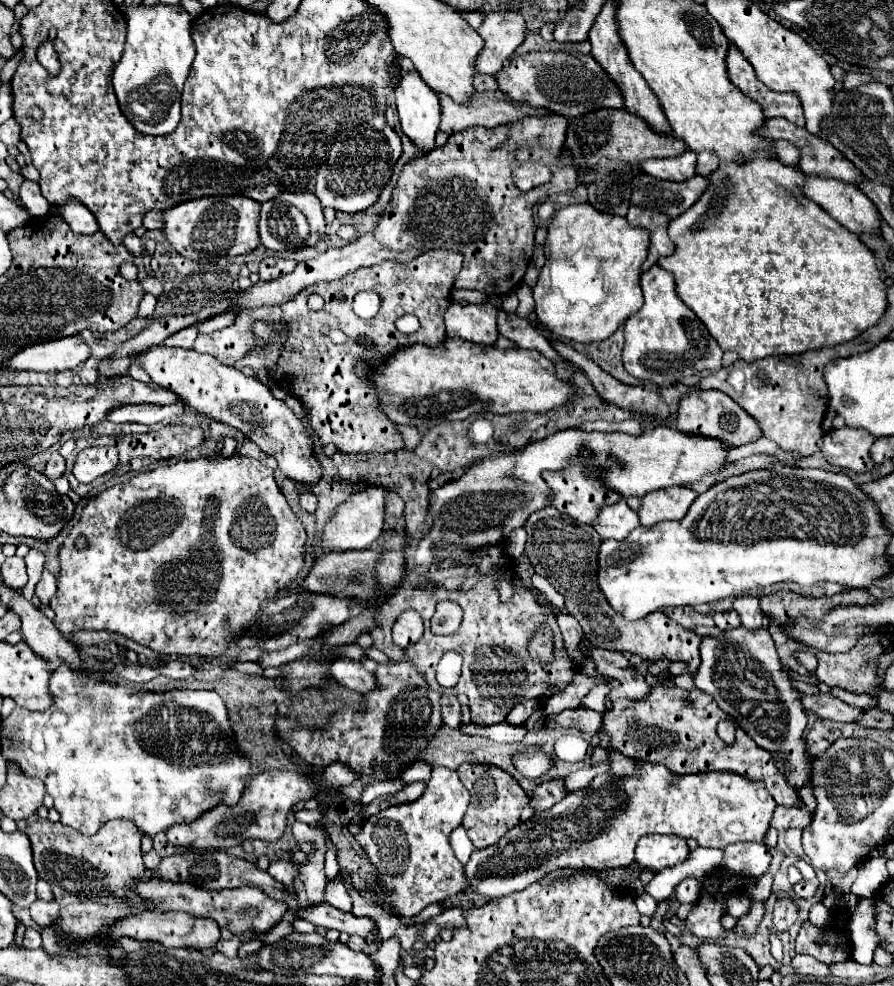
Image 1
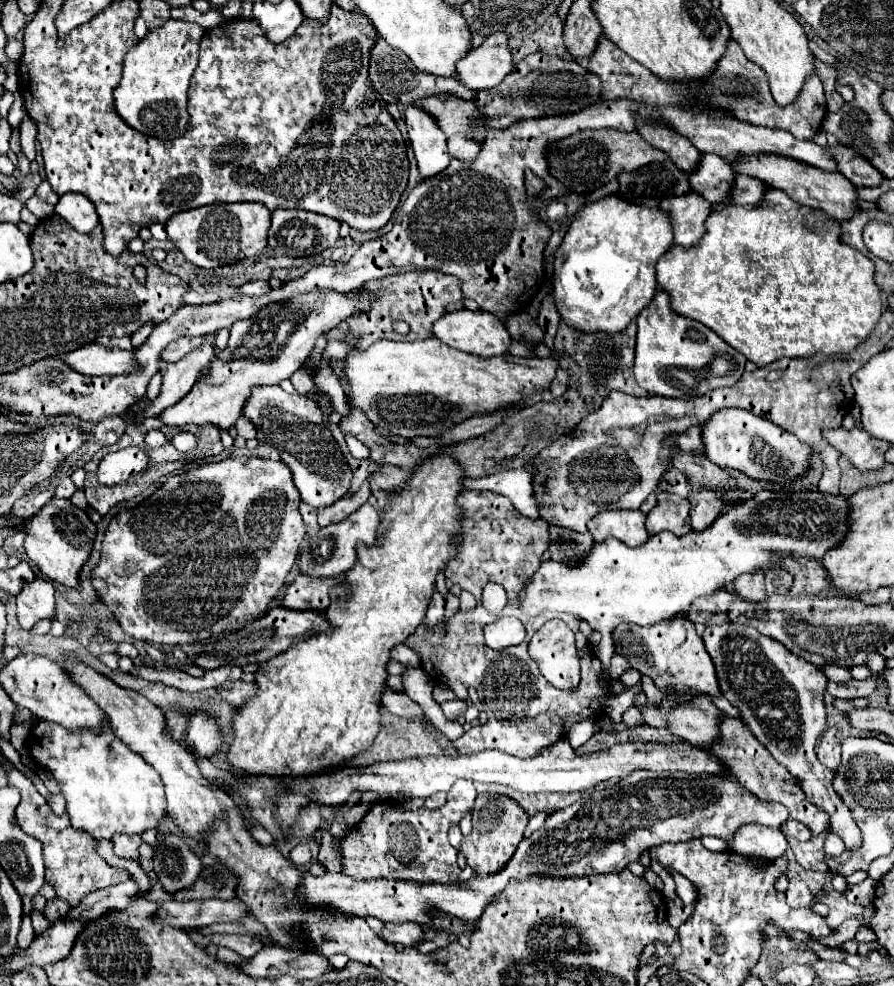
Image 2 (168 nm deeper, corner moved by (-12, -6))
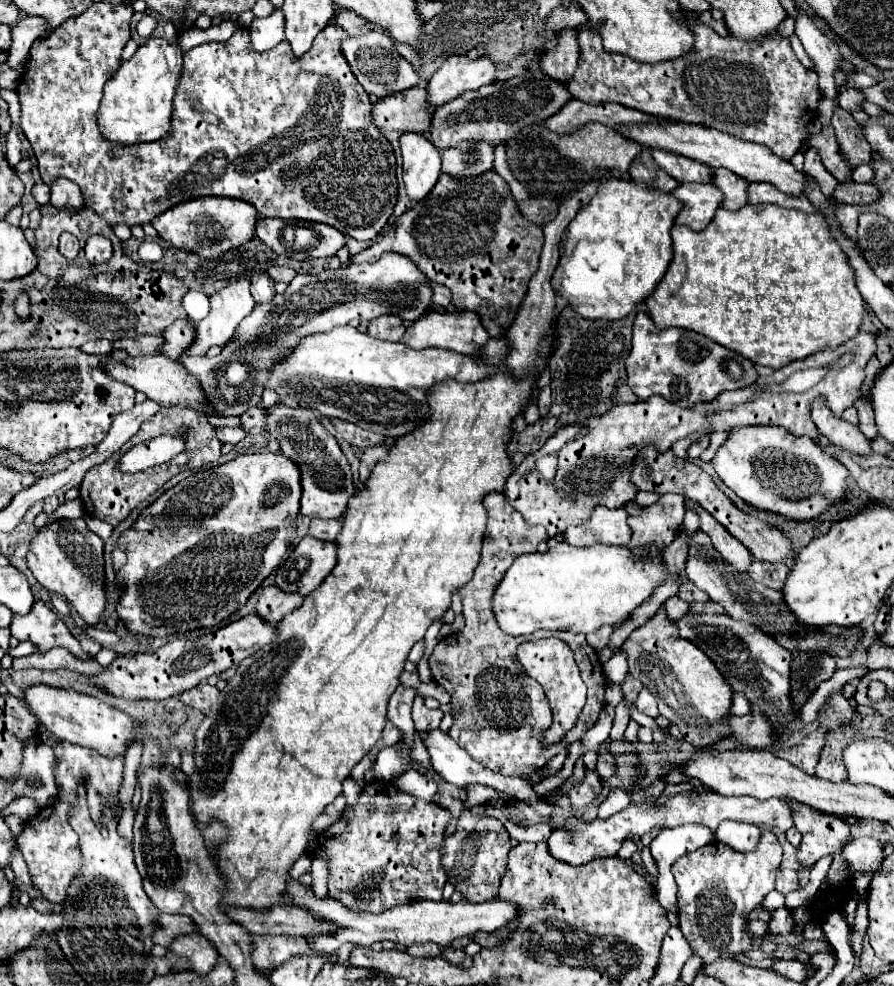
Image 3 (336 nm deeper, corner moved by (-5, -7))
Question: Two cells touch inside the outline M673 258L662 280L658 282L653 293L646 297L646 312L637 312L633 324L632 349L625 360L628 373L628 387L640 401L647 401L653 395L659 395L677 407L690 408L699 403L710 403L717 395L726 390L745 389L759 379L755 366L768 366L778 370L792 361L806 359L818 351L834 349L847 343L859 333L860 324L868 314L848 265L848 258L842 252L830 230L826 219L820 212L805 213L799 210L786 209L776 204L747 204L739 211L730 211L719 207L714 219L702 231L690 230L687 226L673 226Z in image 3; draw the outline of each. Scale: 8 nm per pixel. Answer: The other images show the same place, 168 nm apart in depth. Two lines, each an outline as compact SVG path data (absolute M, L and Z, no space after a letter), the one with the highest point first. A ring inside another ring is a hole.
M747 204L742 206L739 211L730 211L719 207L714 219L702 231L690 230L687 226L673 226L673 258L670 266L662 280L658 282L653 293L646 297L644 303L648 308L647 314L652 318L652 322L659 330L668 328L682 328L694 331L715 341L722 347L730 349L743 355L749 361L754 362L755 366L768 366L773 370L778 370L792 361L806 359L818 351L834 349L847 343L859 333L860 324L868 314L864 308L864 301L860 295L853 277L853 272L848 265L848 258L842 252L830 230L826 219L820 212L805 213L799 210L786 209L776 204Z
M637 312L632 349L625 360L628 387L640 401L659 395L677 407L710 403L726 390L745 389L759 379L755 364L712 339L682 328L659 330L646 312Z

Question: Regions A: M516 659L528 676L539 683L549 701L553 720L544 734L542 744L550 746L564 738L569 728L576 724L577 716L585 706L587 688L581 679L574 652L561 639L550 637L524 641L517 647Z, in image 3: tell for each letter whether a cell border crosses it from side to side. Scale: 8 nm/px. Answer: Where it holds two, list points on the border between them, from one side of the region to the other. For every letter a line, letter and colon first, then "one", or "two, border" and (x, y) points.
A: one

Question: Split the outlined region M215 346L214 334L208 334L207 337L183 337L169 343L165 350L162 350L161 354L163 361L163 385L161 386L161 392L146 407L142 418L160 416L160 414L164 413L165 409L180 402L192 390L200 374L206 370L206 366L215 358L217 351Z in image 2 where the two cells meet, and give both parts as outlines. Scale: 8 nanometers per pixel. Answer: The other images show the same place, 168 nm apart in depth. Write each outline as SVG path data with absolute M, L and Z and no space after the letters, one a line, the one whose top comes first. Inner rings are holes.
M208 334L206 342L185 358L179 362L163 364L161 392L146 407L142 418L160 416L165 409L180 402L192 390L200 374L206 370L206 366L215 358L217 351L215 346L214 334Z
M206 336L197 337L183 337L174 342L169 343L169 345L162 350L161 358L163 364L175 363L179 360L185 358L185 356L198 347L201 347L202 343L206 342Z

